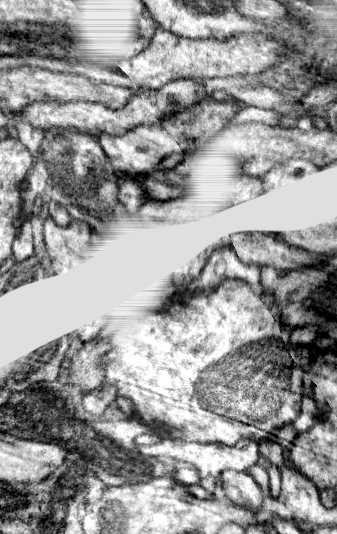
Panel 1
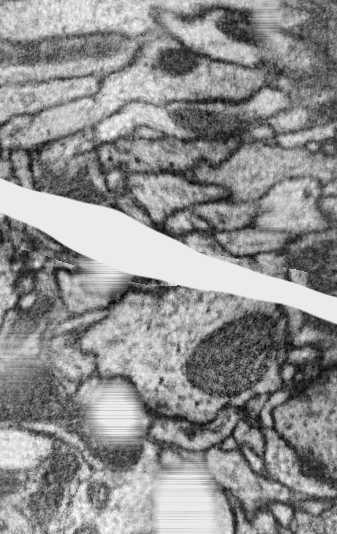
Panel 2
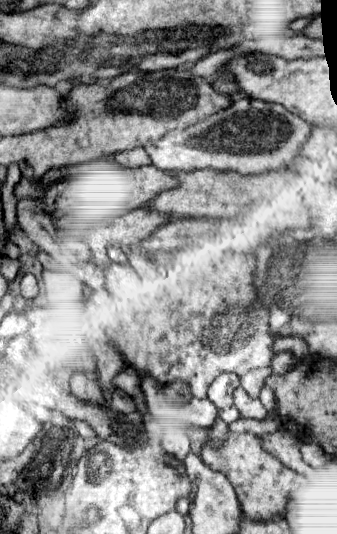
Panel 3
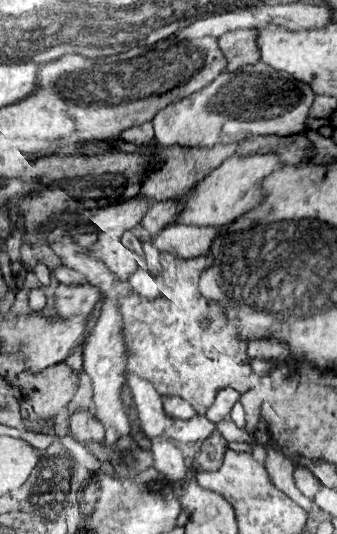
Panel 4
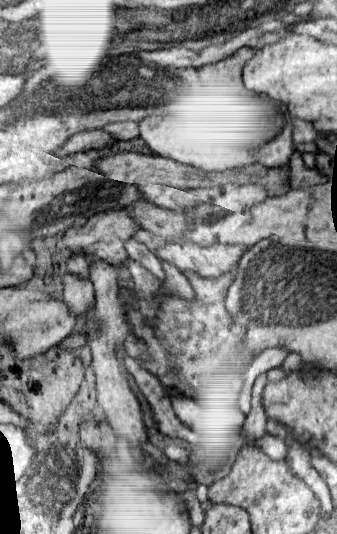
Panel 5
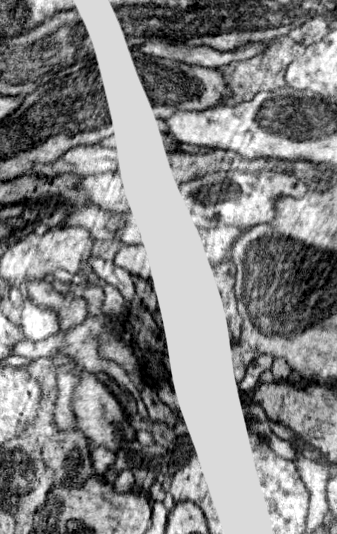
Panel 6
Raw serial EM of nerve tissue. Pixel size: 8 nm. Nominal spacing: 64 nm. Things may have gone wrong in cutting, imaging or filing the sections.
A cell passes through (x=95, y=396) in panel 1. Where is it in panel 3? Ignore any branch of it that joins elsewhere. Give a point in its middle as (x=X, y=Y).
(x=84, y=389)

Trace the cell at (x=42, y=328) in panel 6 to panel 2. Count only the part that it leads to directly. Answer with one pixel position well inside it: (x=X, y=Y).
(x=87, y=292)

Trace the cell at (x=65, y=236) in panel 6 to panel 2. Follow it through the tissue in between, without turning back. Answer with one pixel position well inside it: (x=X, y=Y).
(x=156, y=195)

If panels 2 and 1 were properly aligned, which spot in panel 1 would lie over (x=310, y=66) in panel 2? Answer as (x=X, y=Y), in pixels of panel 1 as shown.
(x=304, y=54)

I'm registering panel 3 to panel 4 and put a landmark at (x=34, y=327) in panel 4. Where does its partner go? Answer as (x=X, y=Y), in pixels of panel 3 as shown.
(x=23, y=311)

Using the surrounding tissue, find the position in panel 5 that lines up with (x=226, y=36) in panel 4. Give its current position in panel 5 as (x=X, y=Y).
(x=210, y=66)

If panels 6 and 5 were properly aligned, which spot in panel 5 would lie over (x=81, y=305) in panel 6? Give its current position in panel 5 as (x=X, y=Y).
(x=112, y=291)

